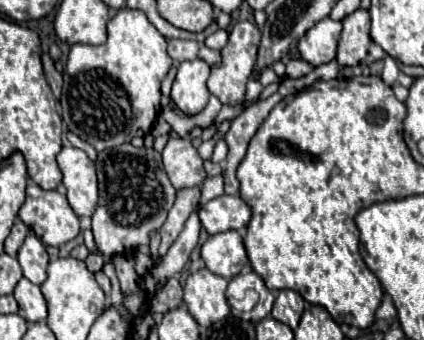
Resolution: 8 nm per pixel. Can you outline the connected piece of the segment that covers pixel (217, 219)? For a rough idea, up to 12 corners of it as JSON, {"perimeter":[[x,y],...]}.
{"perimeter":[[238,195],[200,209],[210,235],[248,225],[252,209]]}

